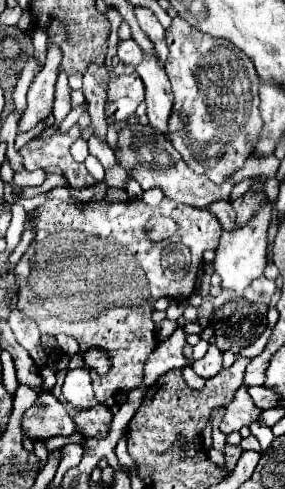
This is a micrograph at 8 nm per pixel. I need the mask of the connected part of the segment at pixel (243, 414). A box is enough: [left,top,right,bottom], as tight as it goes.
[220,386,264,432]

